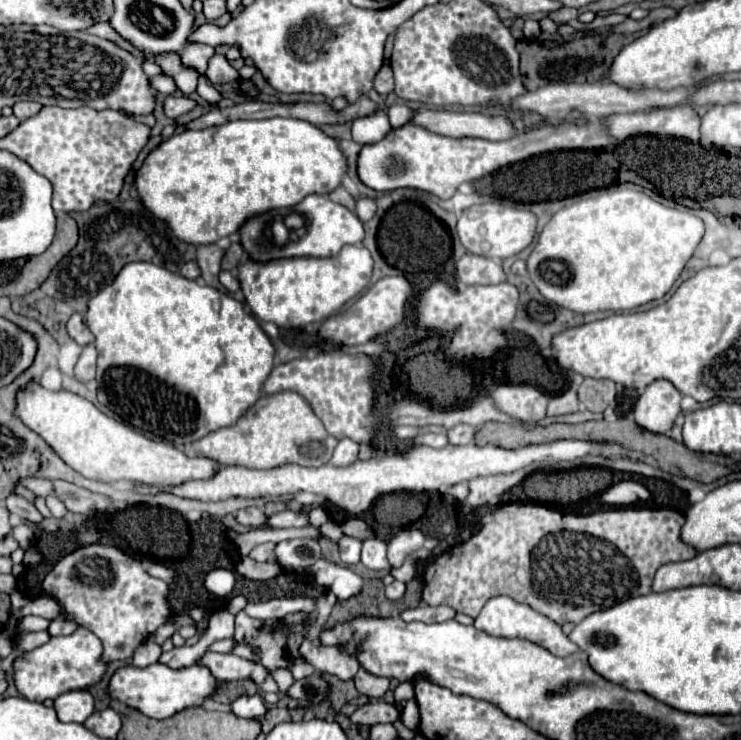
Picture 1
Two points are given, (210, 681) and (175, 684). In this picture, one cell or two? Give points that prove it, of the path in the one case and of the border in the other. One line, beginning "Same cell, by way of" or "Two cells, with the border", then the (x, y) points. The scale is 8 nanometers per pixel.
Same cell, by way of (190, 688)

